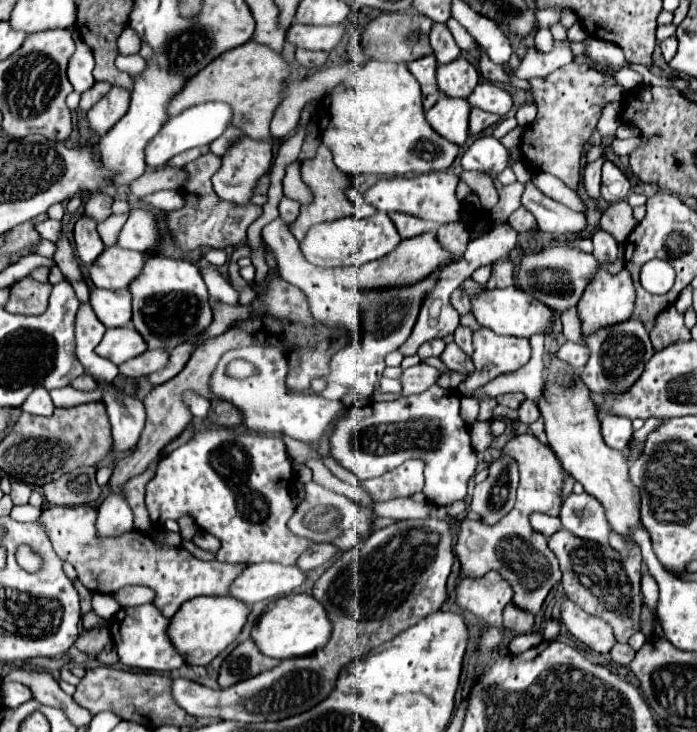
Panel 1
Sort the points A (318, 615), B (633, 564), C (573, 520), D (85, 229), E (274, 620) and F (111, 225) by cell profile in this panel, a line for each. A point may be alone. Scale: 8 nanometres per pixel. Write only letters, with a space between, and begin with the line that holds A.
A E
B
C
D
F

